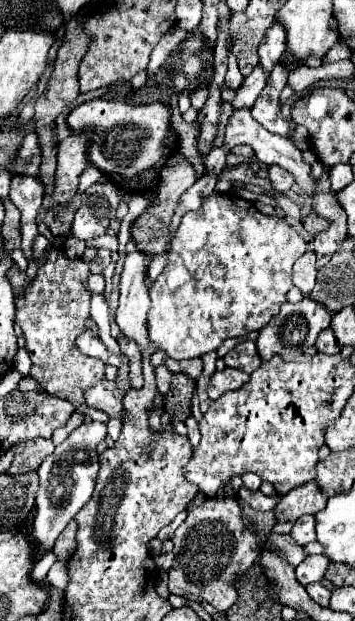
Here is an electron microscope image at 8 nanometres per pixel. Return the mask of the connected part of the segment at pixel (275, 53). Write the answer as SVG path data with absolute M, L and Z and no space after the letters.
M273 23L259 45L259 65L265 69L267 77L269 71L273 71L273 67L279 63L283 51L285 51L285 29Z

